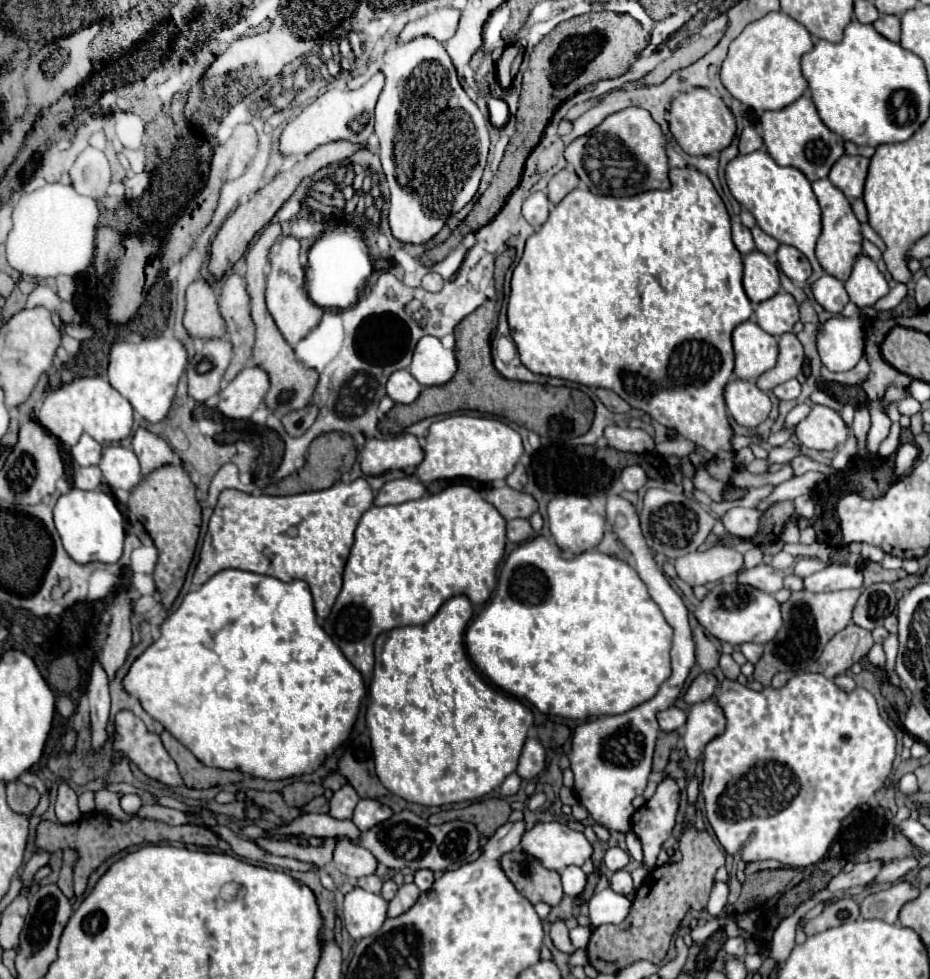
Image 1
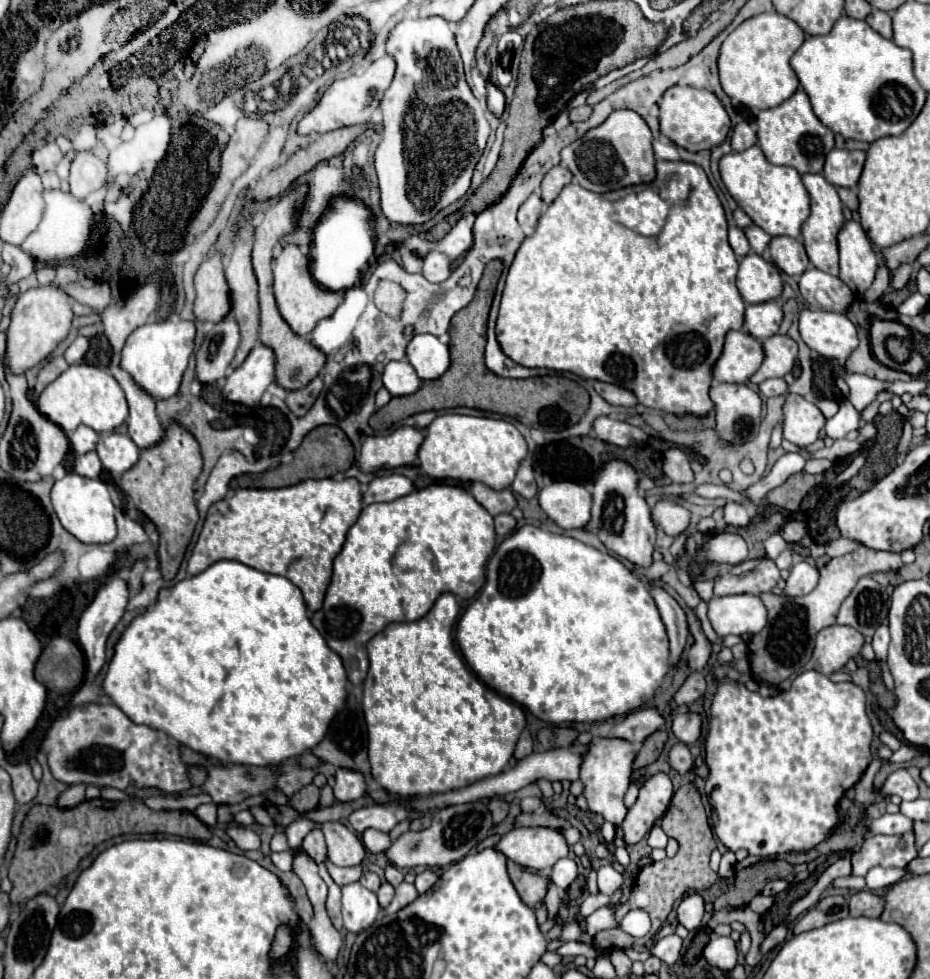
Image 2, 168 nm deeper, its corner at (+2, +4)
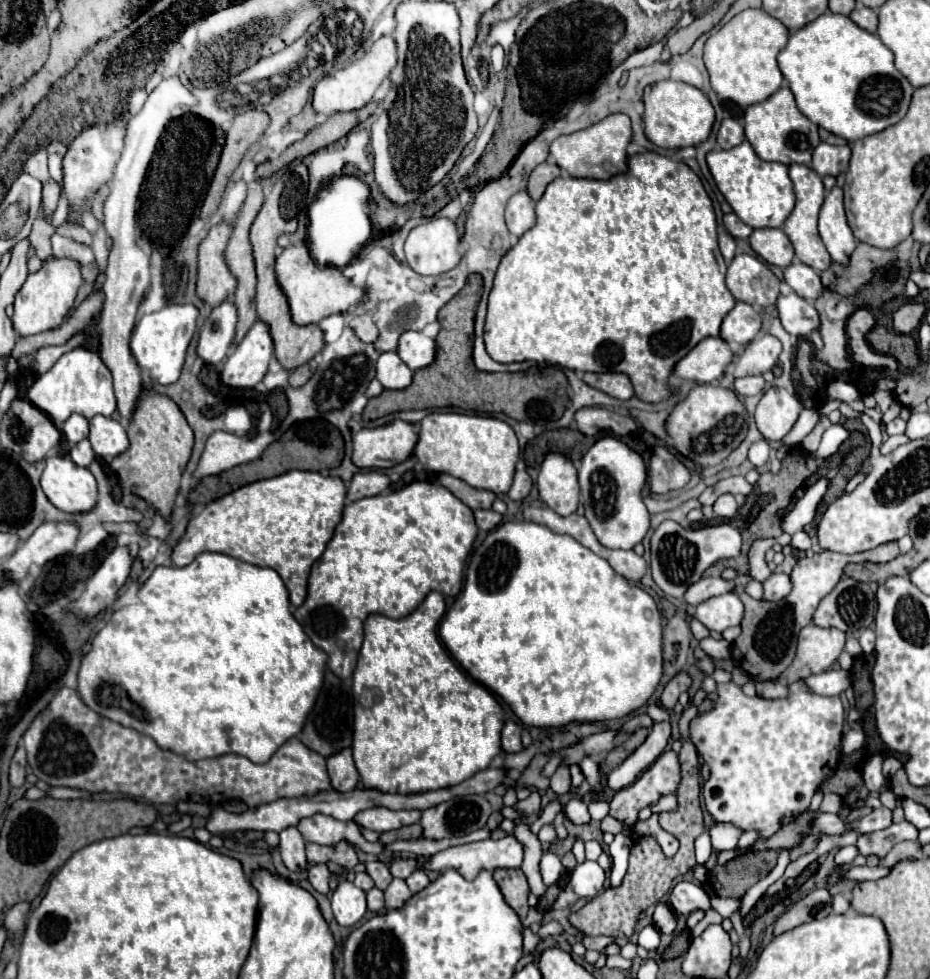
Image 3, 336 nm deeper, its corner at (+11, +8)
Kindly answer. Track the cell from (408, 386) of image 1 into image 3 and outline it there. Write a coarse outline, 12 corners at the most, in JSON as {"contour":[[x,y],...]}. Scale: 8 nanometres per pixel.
{"contour":[[391,351],[377,361],[377,381],[385,389],[405,389],[413,371]]}

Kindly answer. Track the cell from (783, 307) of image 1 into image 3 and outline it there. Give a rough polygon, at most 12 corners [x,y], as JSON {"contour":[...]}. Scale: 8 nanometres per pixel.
{"contour":[[737,301],[721,325],[727,343],[747,345],[761,315]]}

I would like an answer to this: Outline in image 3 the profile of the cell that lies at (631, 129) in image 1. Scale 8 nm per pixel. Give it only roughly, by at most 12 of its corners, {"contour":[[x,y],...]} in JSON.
{"contour":[[613,113],[557,137],[551,157],[571,177],[627,173],[631,119]]}

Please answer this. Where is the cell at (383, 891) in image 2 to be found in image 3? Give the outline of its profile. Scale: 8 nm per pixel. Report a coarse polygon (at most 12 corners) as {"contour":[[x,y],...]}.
{"contour":[[367,891],[367,907],[373,913],[383,909],[383,891]]}

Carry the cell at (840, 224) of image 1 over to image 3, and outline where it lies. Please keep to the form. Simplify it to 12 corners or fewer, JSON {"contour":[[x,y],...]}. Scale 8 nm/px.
{"contour":[[793,163],[797,205],[783,231],[795,255],[815,271],[831,257],[817,219],[825,201],[821,177]]}

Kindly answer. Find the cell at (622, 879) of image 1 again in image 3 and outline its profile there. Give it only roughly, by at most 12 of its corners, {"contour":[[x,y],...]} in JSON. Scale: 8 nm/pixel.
{"contour":[[597,861],[571,871],[569,885],[579,897],[603,891],[605,871]]}

